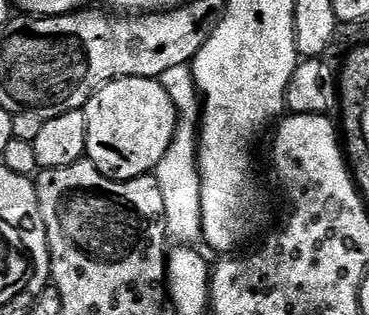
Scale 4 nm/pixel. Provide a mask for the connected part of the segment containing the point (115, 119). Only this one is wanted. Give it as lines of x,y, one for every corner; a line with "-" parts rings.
123,77
107,81
84,104
87,160
104,177
129,181
151,174
176,134
176,112
159,80
154,77

